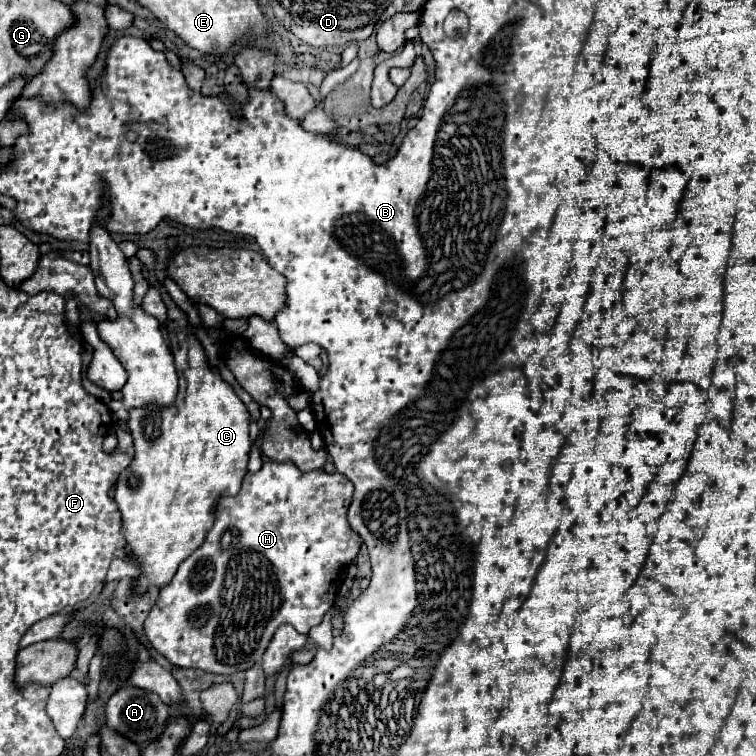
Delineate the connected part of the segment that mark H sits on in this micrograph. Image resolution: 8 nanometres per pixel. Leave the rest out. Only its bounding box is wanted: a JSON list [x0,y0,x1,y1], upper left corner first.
[145,461,363,675]

